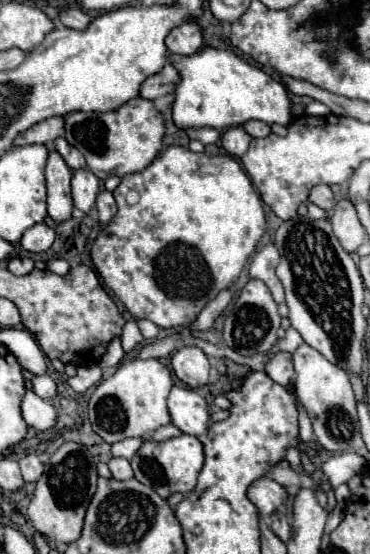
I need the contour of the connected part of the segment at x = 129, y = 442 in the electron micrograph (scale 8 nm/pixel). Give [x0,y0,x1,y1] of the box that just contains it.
[113,439,143,459]

